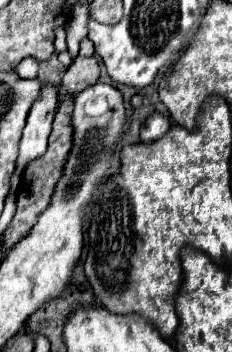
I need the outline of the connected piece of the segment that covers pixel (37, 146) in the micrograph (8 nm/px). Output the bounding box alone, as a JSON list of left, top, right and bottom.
[16,82,58,176]

